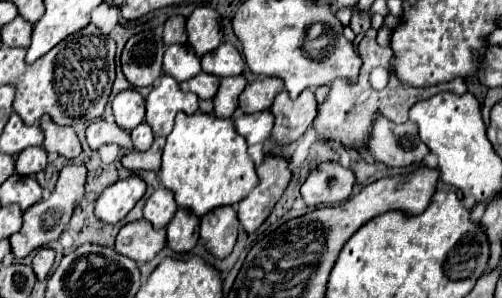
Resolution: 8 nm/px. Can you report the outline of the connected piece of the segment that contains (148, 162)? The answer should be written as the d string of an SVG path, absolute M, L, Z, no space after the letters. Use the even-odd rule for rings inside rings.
M156 138L154 144L146 152L128 152L122 158L122 166L128 168L130 172L138 172L138 170L156 172L156 170L160 170L162 148L164 148L164 138Z

